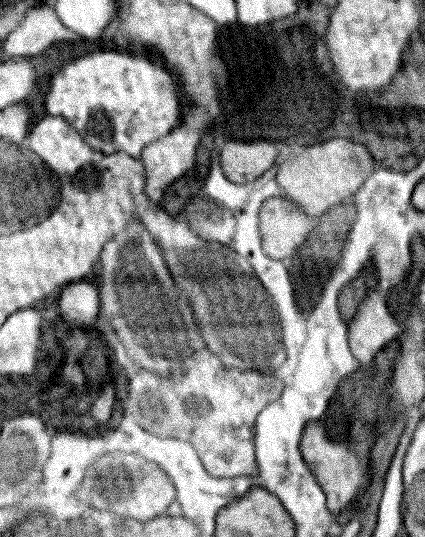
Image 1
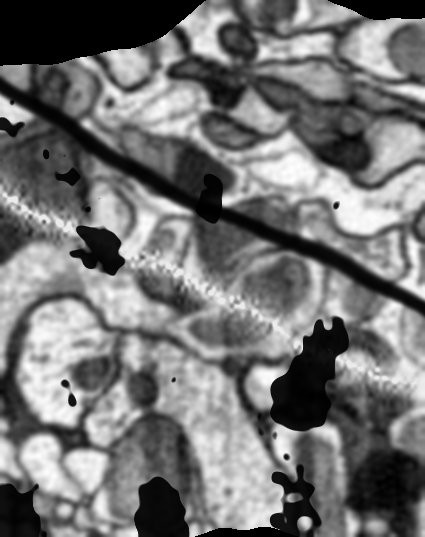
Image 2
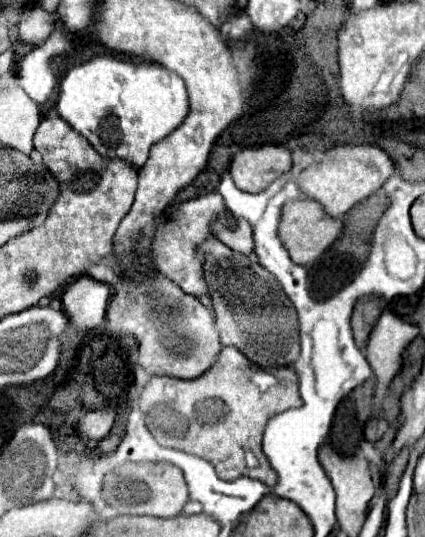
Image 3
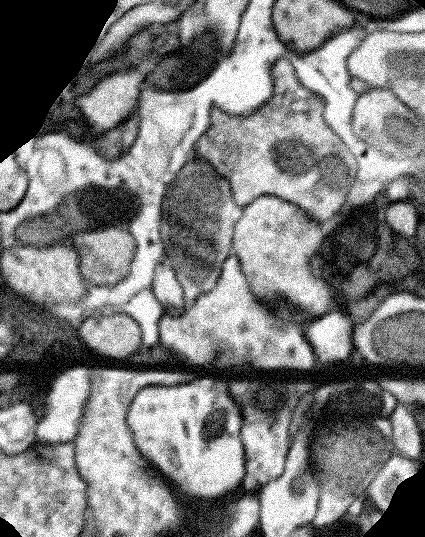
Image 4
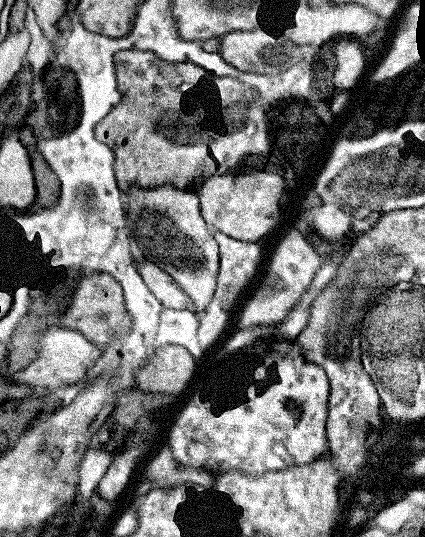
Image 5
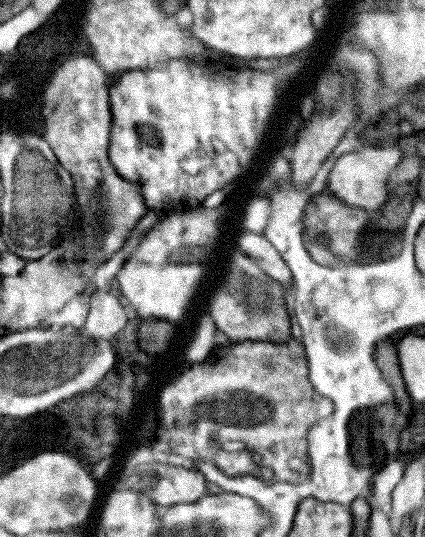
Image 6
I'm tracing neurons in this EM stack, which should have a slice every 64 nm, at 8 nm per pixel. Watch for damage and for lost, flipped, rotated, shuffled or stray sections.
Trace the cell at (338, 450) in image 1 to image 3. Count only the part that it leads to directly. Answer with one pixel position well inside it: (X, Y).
(350, 477)

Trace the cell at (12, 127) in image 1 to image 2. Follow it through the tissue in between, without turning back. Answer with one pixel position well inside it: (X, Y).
(88, 465)

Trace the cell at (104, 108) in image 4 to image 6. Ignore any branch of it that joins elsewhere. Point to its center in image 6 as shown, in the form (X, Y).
(423, 358)

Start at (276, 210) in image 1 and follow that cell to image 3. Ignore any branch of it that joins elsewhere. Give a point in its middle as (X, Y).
(305, 230)

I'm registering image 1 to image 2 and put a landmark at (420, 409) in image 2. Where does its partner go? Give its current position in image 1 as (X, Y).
(51, 454)

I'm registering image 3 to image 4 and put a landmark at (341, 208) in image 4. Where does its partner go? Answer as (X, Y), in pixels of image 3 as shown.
(149, 402)

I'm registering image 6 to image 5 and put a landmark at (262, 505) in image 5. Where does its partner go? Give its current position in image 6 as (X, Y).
(169, 34)

